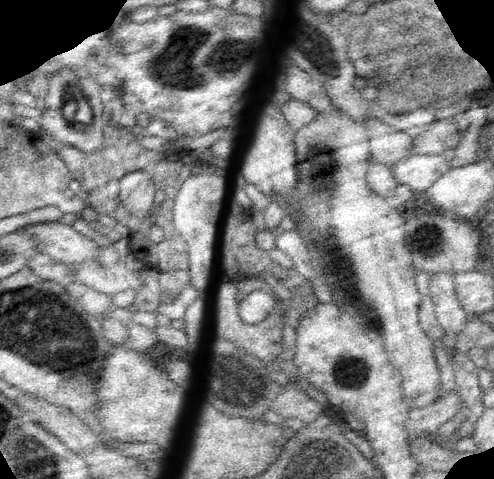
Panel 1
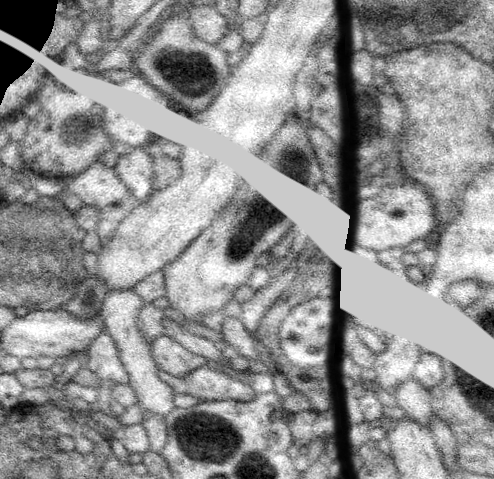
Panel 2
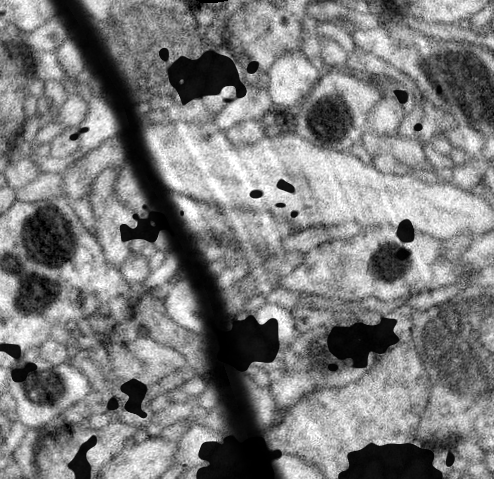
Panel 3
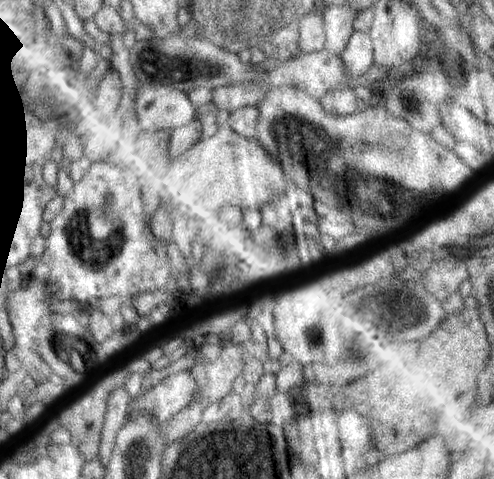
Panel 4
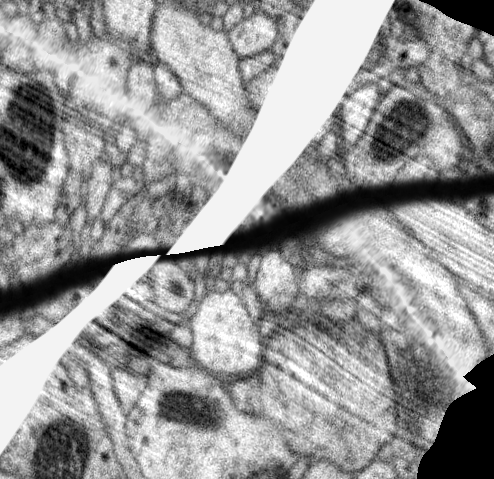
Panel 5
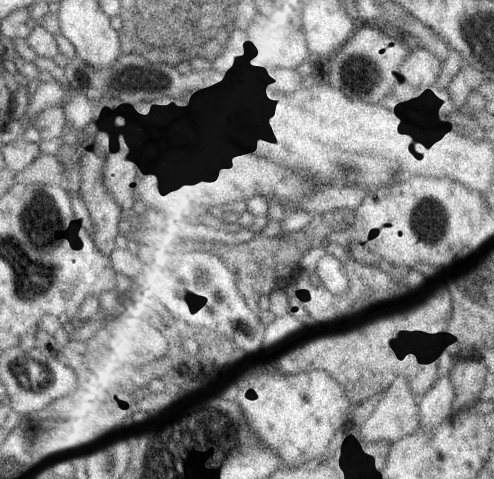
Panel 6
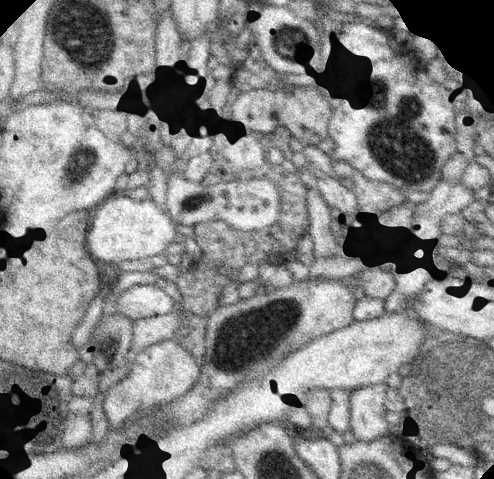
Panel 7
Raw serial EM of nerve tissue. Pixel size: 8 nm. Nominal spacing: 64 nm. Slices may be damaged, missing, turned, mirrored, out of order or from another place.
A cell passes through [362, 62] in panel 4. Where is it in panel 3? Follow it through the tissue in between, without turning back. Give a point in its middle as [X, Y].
[250, 103]

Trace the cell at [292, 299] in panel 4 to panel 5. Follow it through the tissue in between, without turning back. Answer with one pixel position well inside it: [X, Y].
[222, 341]

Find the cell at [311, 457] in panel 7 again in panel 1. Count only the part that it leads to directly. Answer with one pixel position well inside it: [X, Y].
[463, 191]

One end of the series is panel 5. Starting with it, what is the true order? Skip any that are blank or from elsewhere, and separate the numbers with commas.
5, 7, 2, 3, 6, 1, 4

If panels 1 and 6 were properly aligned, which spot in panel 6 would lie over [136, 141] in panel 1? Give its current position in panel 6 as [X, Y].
[84, 337]

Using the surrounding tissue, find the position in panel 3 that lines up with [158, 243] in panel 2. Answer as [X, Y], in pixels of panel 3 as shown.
[173, 164]

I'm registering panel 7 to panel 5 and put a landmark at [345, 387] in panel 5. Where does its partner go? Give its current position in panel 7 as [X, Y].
[44, 325]

